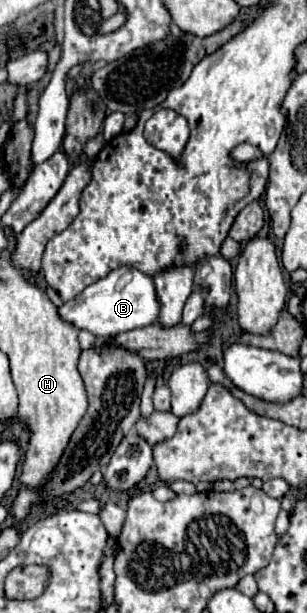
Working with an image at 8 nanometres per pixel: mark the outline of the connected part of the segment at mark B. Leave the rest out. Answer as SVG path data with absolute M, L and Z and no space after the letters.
M119 267L107 277L91 283L75 299L59 307L59 317L77 329L87 329L95 337L109 337L135 327L153 325L157 321L159 303L153 289L153 279L133 267Z

